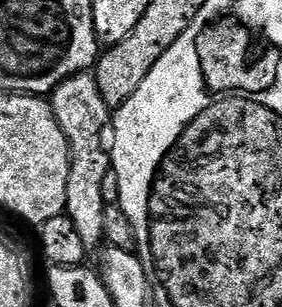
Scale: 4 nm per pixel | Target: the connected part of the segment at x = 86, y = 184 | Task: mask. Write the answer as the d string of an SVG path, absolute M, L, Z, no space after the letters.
M83 73L81 75L72 75L64 80L56 90L49 96L48 102L50 108L54 111L56 121L60 129L64 129L64 137L70 146L70 173L68 175L68 197L66 198L66 214L76 225L80 232L80 238L84 241L87 249L94 247L101 248L106 238L104 227L104 215L107 205L103 198L103 180L108 172L112 170L108 143L102 140L102 134L107 134L108 128L112 123L112 109L100 97L100 89L96 85L93 74Z

